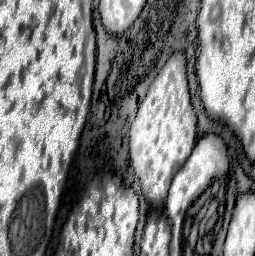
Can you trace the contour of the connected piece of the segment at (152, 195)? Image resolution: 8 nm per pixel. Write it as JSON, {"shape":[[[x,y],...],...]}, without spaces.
{"shape":[[[174,53],[154,83],[150,85],[138,115],[130,127],[130,165],[142,185],[142,193],[152,209],[162,209],[176,171],[186,163],[196,145],[196,115],[190,105],[186,81],[186,57]]]}

